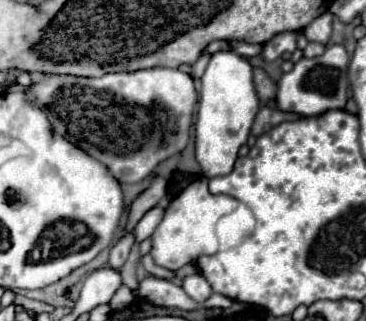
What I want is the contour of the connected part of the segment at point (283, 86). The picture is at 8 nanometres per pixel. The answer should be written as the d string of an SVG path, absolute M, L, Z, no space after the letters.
M328 45L324 55L306 59L302 57L290 73L284 73L278 81L276 105L280 111L298 113L304 117L322 115L328 109L344 109L348 99L348 63L350 57L344 45Z

